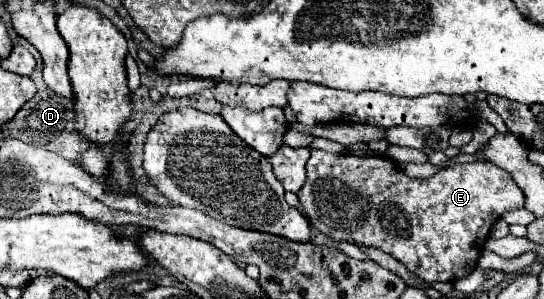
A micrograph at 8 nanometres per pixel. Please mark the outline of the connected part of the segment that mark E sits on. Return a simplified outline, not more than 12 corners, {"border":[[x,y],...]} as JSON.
{"border":[[311,149],[297,197],[335,243],[427,283],[477,267],[525,205],[489,161],[411,179]]}

